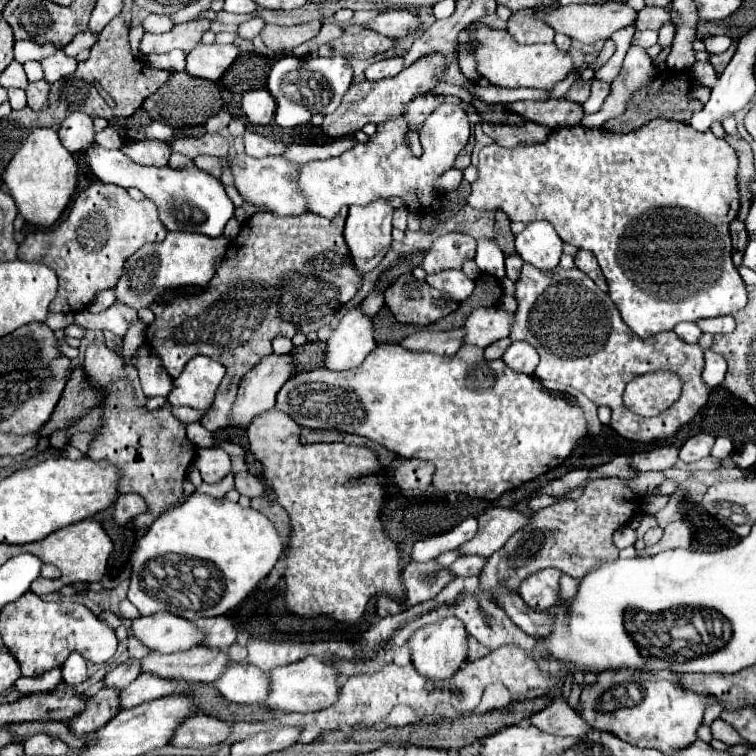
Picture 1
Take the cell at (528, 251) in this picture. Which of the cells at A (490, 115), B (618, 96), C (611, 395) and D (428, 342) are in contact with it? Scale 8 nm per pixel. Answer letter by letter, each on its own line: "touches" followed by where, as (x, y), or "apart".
A: apart
B: apart
C: touches (540, 268)
D: apart

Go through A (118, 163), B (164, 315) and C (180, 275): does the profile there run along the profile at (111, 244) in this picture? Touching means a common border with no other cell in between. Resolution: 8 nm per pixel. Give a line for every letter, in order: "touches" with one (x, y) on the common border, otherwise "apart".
A: touches (157, 212)
B: apart
C: touches (135, 252)

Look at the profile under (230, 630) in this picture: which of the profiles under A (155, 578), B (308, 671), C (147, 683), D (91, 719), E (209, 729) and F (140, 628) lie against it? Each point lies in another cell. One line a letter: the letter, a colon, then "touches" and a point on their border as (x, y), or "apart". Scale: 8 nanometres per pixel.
A: touches (210, 616)
B: apart
C: apart
D: apart
E: apart
F: touches (201, 630)

